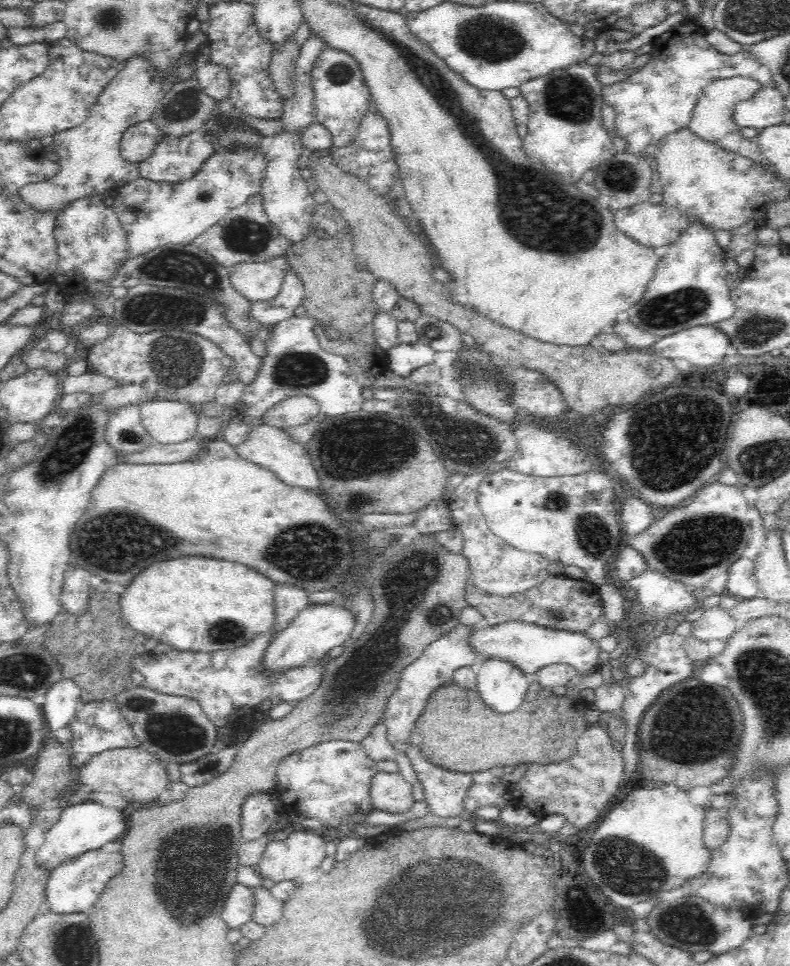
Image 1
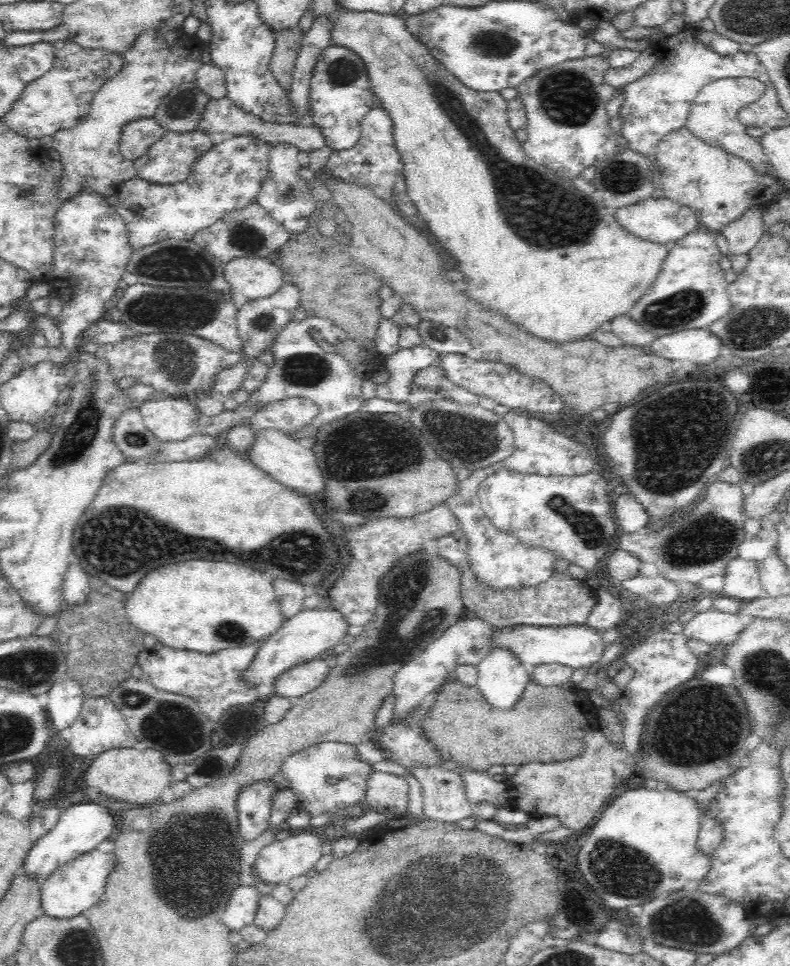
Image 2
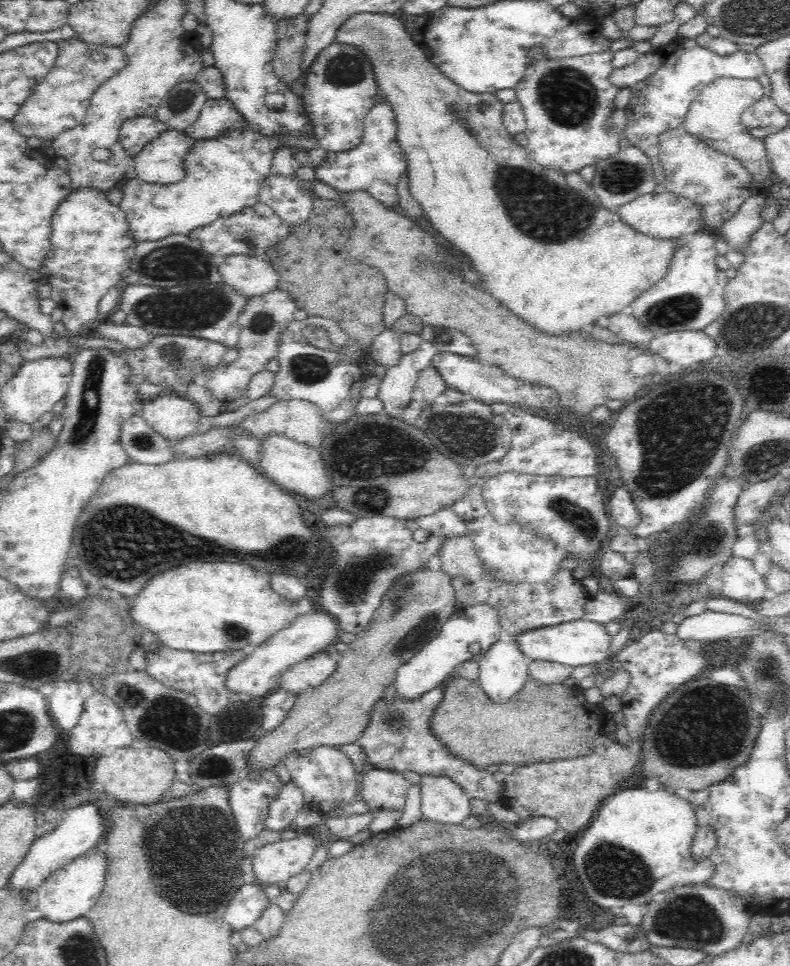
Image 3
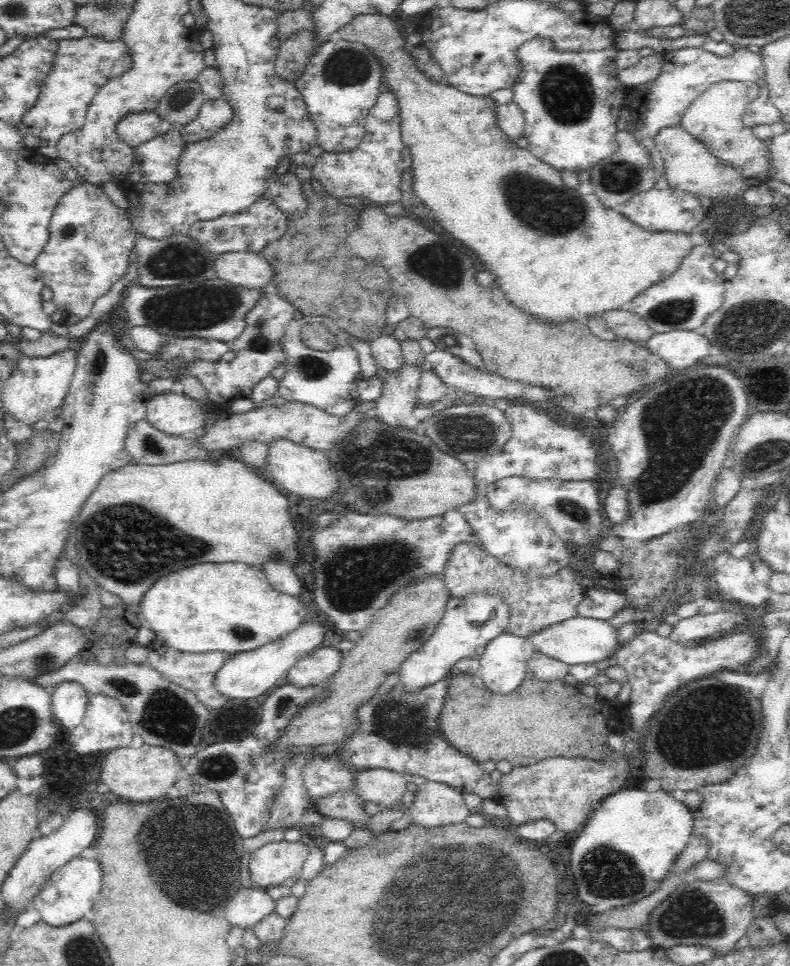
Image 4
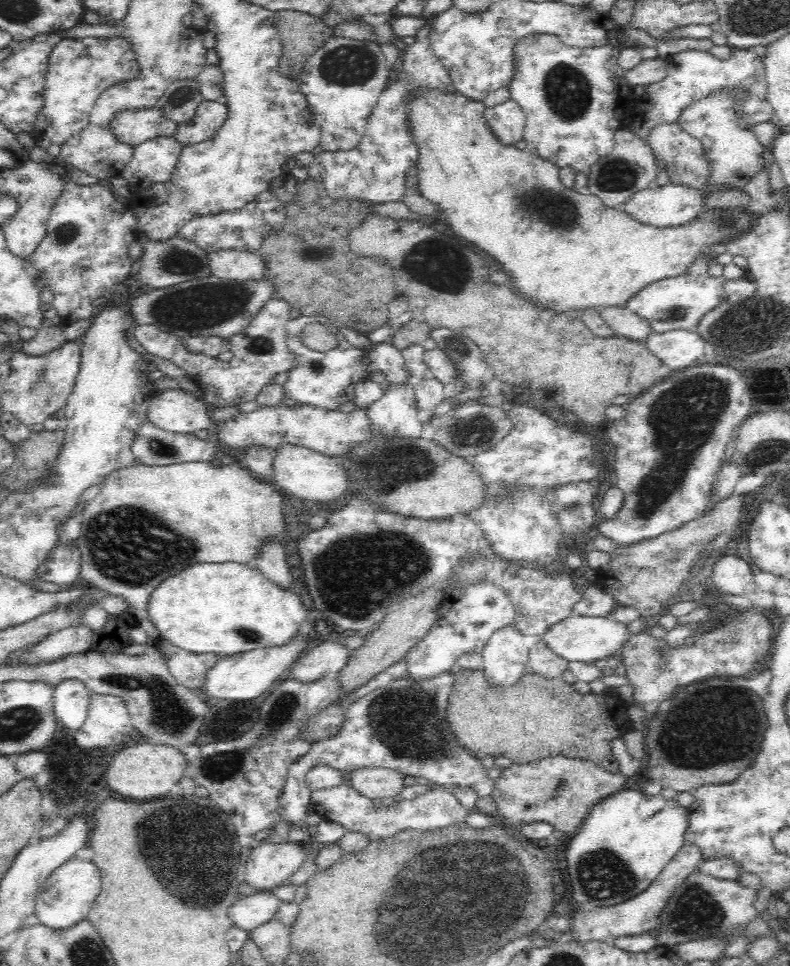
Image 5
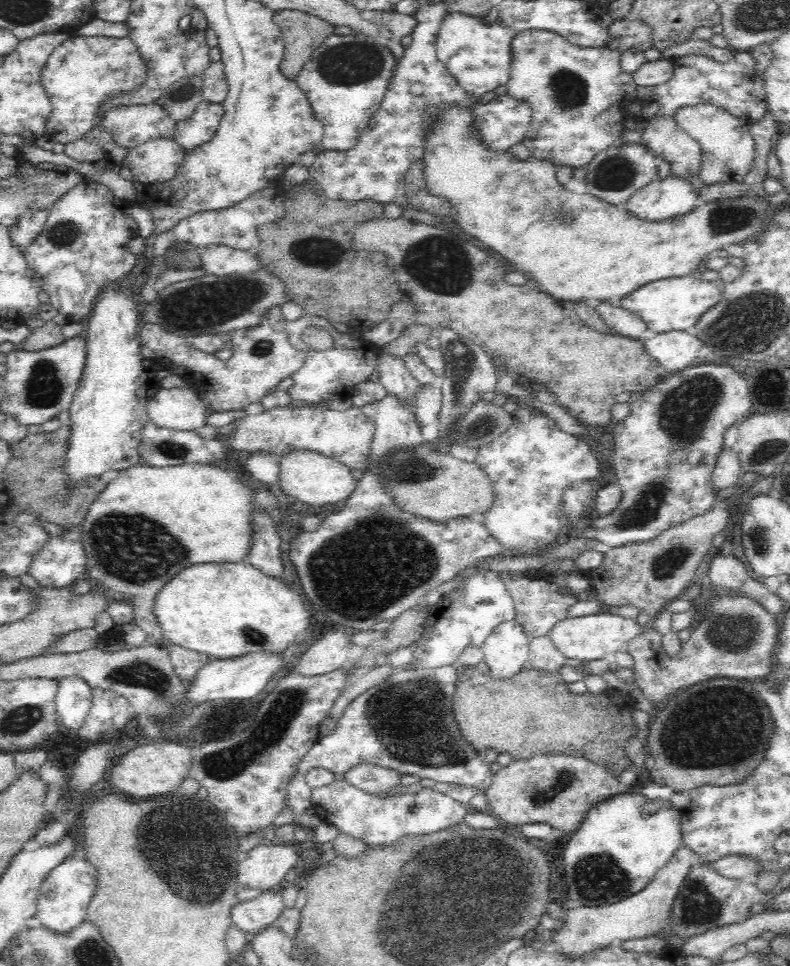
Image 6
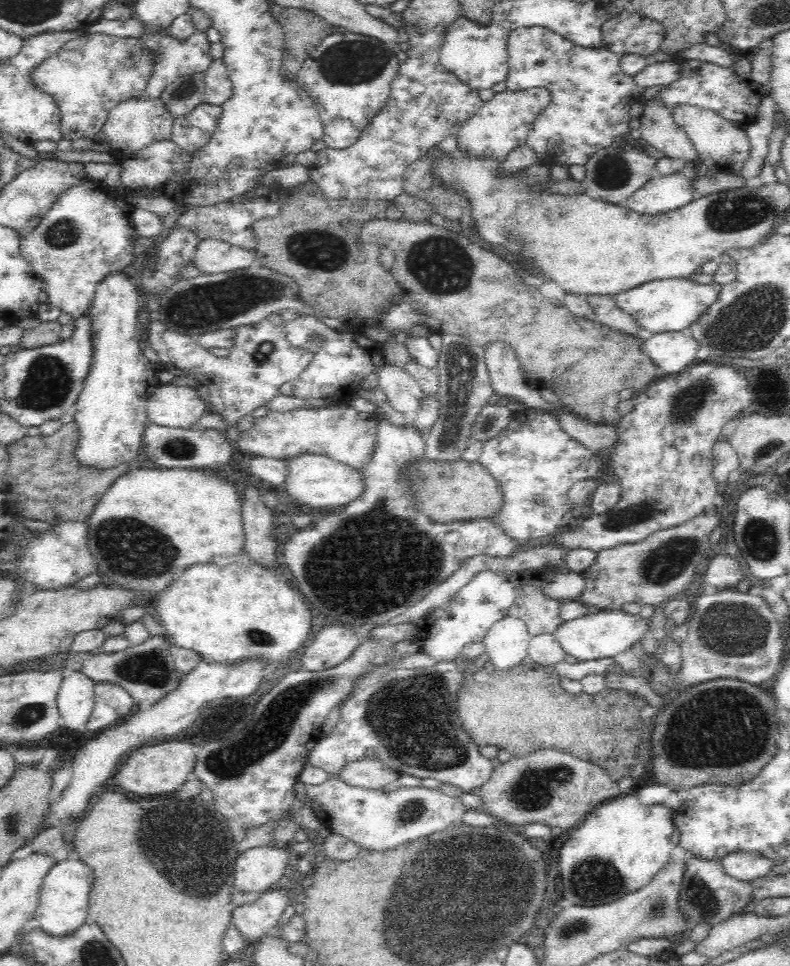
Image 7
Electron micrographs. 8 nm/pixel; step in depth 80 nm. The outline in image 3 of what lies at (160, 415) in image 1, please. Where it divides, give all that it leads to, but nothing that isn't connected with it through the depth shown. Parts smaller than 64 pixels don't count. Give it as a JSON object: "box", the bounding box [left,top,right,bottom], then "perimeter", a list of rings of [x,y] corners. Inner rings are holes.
{"box":[140,393,202,442],"perimeter":[[[174,393],[145,401],[140,414],[151,430],[170,442],[182,441],[196,434],[202,416],[194,403]]]}

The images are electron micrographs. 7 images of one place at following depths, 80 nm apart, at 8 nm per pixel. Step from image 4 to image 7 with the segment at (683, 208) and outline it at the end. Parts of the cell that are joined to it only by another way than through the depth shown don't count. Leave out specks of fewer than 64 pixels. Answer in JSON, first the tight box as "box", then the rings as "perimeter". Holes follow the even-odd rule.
{"box":[624,172,696,216],"perimeter":[[[677,172],[654,176],[624,206],[640,215],[654,216],[684,208],[696,198],[694,181]]]}

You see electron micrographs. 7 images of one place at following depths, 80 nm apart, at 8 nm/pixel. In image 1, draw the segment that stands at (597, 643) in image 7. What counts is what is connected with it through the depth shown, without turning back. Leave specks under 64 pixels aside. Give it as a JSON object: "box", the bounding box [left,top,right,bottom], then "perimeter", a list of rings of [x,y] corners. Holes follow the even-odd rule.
{"box":[468,621,599,676],"perimeter":[[[510,621],[496,626],[474,627],[474,630],[470,630],[468,645],[476,653],[477,666],[492,659],[500,659],[516,665],[525,675],[537,674],[544,666],[560,663],[573,666],[577,674],[582,676],[599,668],[598,645],[586,633],[554,630],[527,622]]]}

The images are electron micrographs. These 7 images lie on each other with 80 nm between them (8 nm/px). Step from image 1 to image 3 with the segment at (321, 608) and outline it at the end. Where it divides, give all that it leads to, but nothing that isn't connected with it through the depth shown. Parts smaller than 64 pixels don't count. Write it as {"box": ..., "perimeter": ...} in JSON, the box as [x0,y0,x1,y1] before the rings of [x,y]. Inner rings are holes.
{"box":[226,610,338,698],"perimeter":[[[314,610],[306,614],[298,614],[290,626],[276,632],[266,642],[253,647],[249,657],[228,671],[226,686],[232,692],[240,692],[243,696],[260,698],[277,690],[282,674],[301,660],[322,652],[334,642],[338,636],[338,624],[335,618],[324,610]]]}

